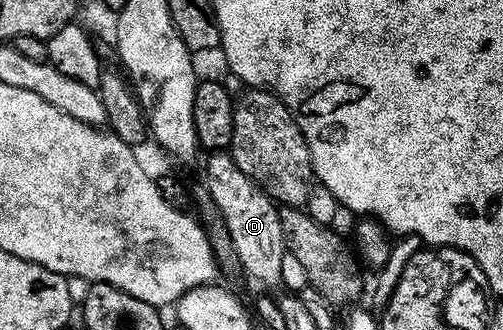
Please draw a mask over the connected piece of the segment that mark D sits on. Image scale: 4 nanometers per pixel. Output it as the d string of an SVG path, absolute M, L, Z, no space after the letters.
M211 152L207 157L207 195L211 198L212 207L223 220L223 227L233 240L242 273L251 278L260 278L267 286L280 285L281 258L285 251L279 206L272 202L270 196L258 186L237 164L229 152Z

